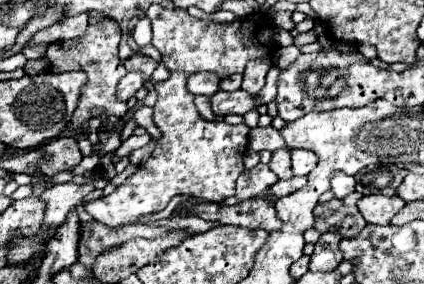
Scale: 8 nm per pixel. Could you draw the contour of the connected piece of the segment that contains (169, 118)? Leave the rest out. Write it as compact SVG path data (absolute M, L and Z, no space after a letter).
M171 72L167 82L155 84L157 104L153 108L153 118L159 128L161 120L161 140L157 140L151 158L139 166L139 170L127 178L113 194L85 204L85 212L107 226L133 224L139 216L161 212L169 200L177 194L195 196L207 202L223 202L235 194L235 180L245 170L243 156L247 150L249 126L231 126L223 120L207 122L199 116L193 94L187 92L187 74Z

